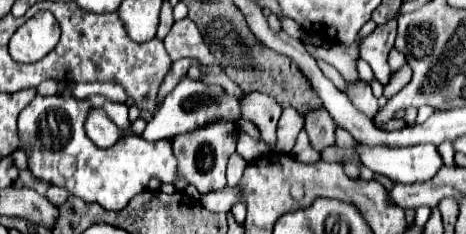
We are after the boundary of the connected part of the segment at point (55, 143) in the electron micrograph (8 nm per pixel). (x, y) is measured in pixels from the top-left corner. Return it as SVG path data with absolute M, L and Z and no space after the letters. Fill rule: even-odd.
M36 95L32 99L32 103L20 113L20 117L18 117L20 147L30 157L30 171L34 177L48 181L50 185L58 185L58 187L66 189L68 193L72 193L72 195L88 201L88 203L90 201L98 203L100 207L106 207L108 211L120 211L124 205L128 205L132 197L136 197L138 193L148 189L150 179L158 179L160 183L170 183L170 185L174 183L178 191L184 191L184 187L188 187L186 179L182 179L176 171L176 157L172 153L170 141L149 142L141 136L122 136L114 147L98 149L84 135L84 119L86 119L90 109L92 109L90 99L78 101L74 97L66 99L60 95L52 95L52 97Z

